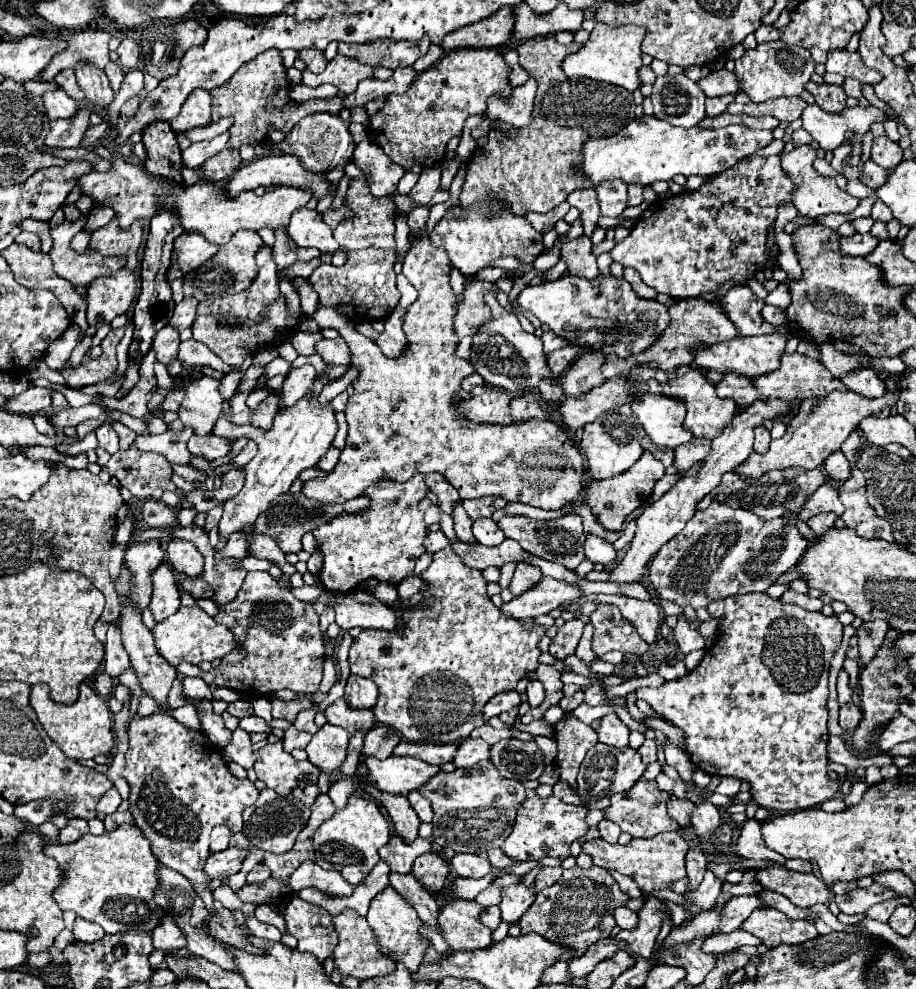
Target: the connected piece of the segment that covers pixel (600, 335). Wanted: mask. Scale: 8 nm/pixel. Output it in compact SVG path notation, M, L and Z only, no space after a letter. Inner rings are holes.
M602 273L596 279L566 275L552 283L526 287L518 295L518 303L570 345L592 347L604 355L616 355L618 359L652 347L670 323L666 305L654 299L640 299L626 279Z

